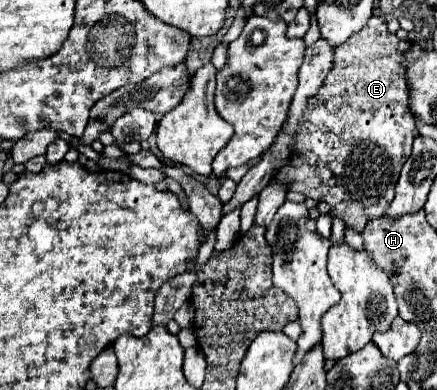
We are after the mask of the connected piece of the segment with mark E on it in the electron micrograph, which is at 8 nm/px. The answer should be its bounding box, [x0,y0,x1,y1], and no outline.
[274,16,418,232]

